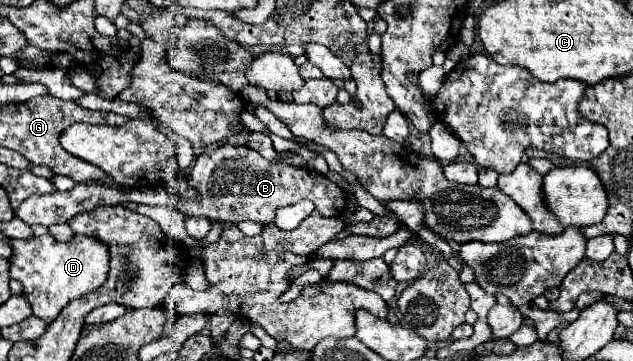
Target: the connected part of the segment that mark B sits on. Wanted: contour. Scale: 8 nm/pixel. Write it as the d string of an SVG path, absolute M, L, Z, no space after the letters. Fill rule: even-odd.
M218 146L214 152L198 156L188 186L198 192L198 198L186 198L176 194L174 188L166 188L176 196L176 202L170 204L172 210L184 216L200 216L208 220L224 220L224 222L240 222L254 220L260 224L274 222L276 210L282 206L296 204L298 200L314 202L316 210L322 216L342 216L346 208L346 194L334 186L326 176L314 174L308 168L286 166L280 162L268 162L258 152L246 146Z

